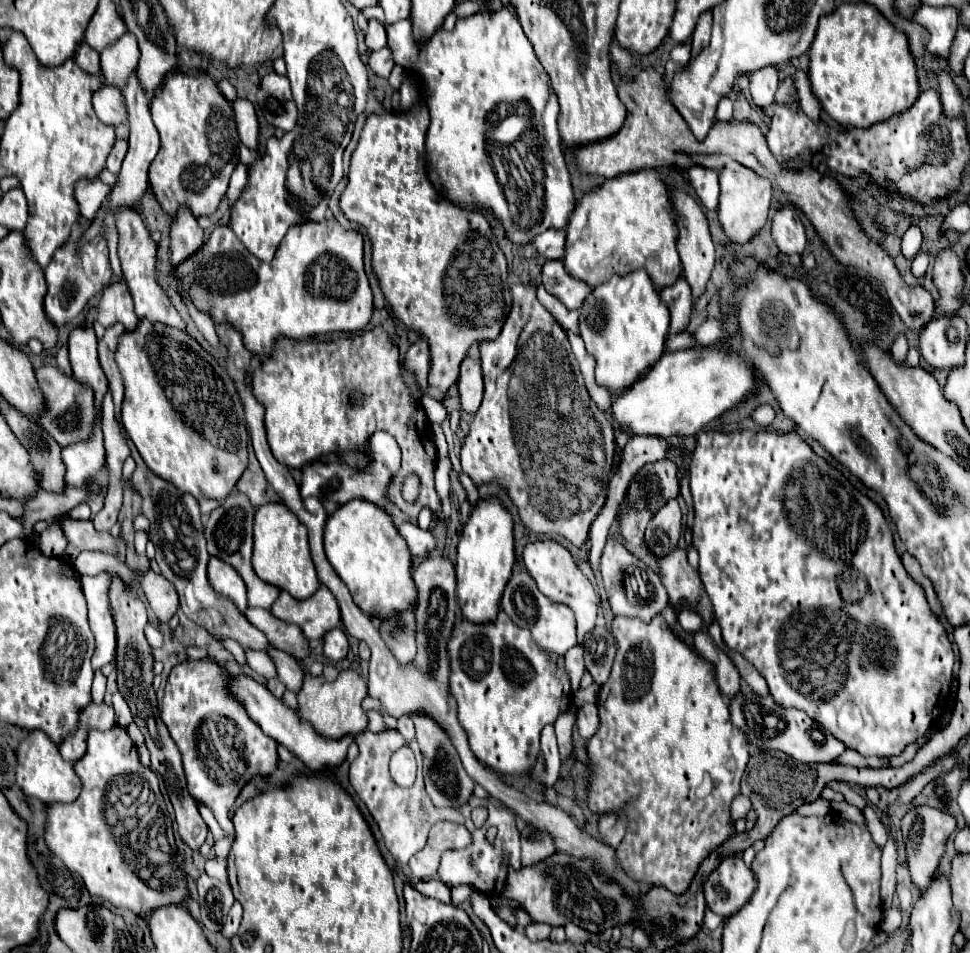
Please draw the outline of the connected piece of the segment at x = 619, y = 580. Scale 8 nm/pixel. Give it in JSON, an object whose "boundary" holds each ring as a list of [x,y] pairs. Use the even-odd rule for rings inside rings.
{"boundary":[[[610,539],[606,541],[600,573],[602,573],[604,589],[608,593],[608,601],[614,615],[630,615],[630,617],[640,617],[644,621],[650,621],[668,605],[668,595],[660,577],[652,575],[648,579],[642,579],[642,573],[640,573],[642,569],[632,569],[634,565],[636,565],[636,557],[624,545],[624,541],[610,541]]]}

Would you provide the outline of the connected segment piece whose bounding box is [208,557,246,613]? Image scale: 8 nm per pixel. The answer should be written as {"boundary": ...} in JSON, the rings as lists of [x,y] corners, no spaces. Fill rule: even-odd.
{"boundary":[[[210,557],[208,581],[218,595],[232,601],[242,613],[246,611],[246,585],[242,583],[240,575],[230,565],[222,563],[220,559]]]}

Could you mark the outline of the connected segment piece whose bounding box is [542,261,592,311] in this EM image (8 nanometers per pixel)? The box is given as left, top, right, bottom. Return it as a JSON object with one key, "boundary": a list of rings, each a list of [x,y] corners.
{"boundary":[[[546,261],[542,269],[542,285],[554,297],[558,297],[566,309],[580,309],[586,295],[590,295],[590,285],[570,277],[562,261]]]}

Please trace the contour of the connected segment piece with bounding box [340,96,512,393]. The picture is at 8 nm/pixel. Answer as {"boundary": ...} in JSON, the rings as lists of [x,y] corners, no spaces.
{"boundary":[[[423,96],[418,107],[401,113],[368,115],[358,147],[352,153],[348,185],[340,195],[342,213],[362,225],[372,241],[372,267],[380,289],[396,317],[430,345],[430,385],[442,393],[456,383],[460,363],[476,341],[496,339],[510,309],[510,285],[506,257],[484,215],[448,203],[432,187],[426,175],[425,137],[429,125],[428,108]]]}

